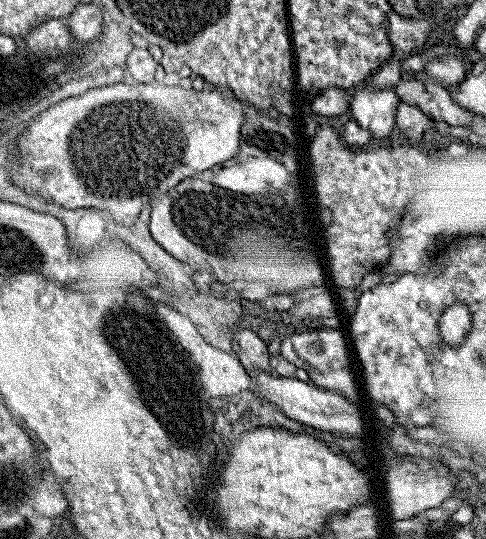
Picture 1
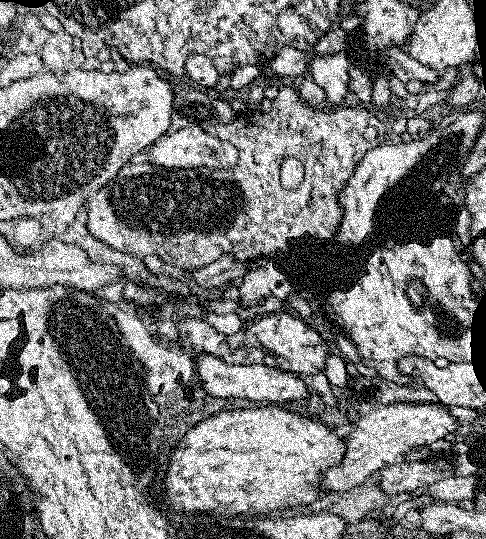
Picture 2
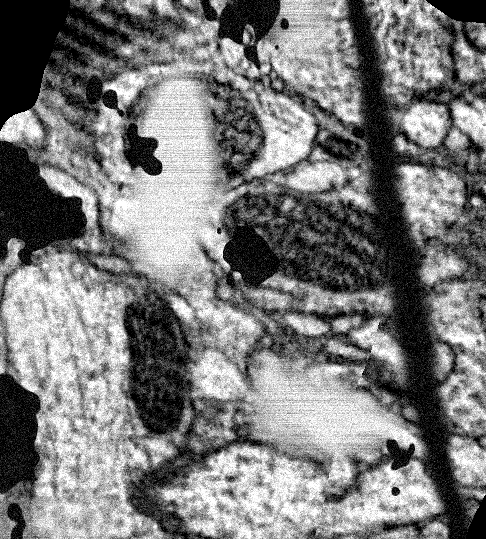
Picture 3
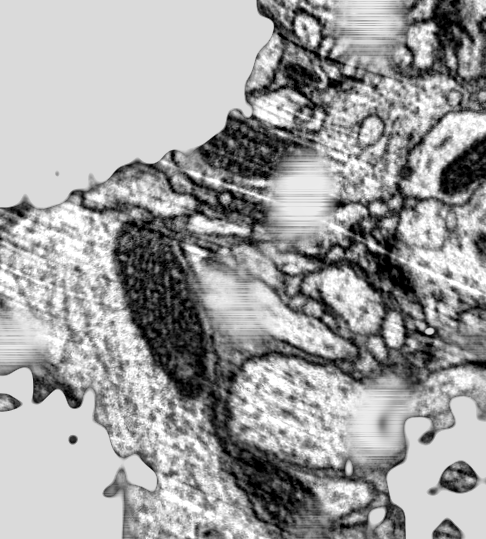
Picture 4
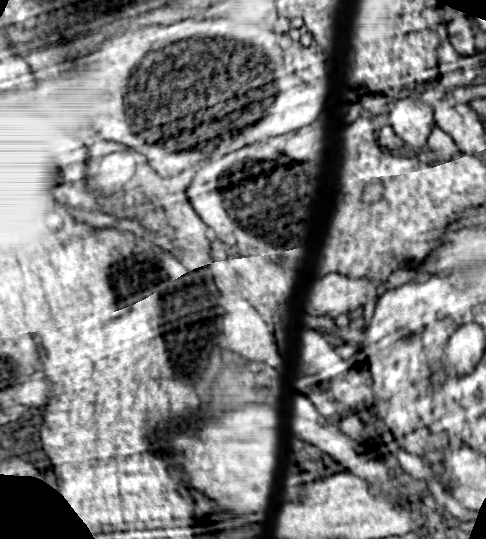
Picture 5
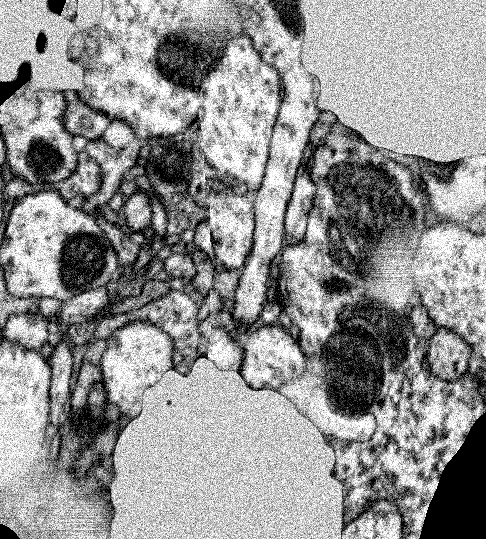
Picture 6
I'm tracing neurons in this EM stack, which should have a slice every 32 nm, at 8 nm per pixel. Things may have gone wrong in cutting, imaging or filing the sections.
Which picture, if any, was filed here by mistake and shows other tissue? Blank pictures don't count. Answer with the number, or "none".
6

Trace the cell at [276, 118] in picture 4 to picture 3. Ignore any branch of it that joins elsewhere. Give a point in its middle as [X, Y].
[324, 176]

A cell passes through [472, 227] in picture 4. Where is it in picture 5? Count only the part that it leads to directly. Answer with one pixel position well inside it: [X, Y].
[410, 327]

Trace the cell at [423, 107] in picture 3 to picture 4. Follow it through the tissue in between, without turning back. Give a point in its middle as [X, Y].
[422, 39]

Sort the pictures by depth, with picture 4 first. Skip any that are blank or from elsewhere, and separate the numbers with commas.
4, 2, 1, 5, 3

